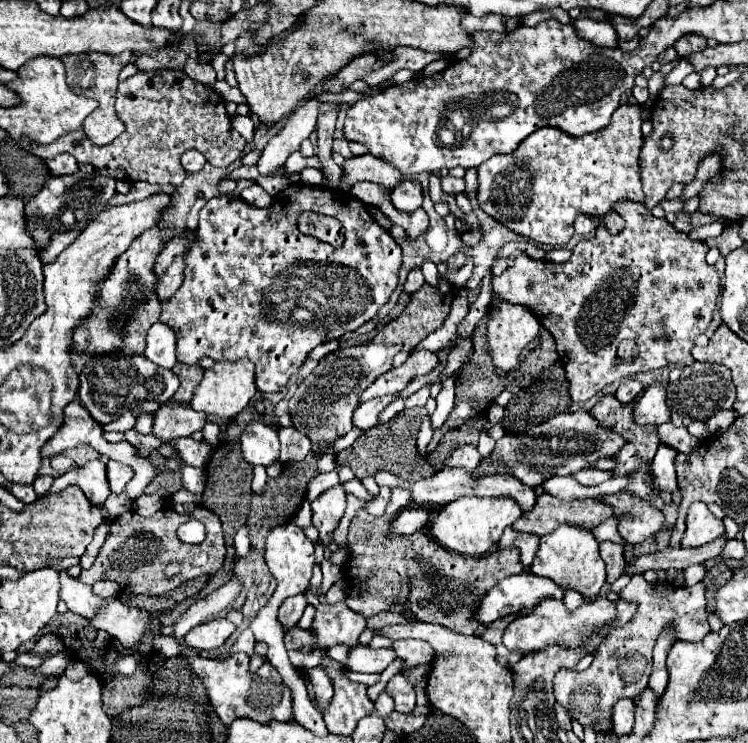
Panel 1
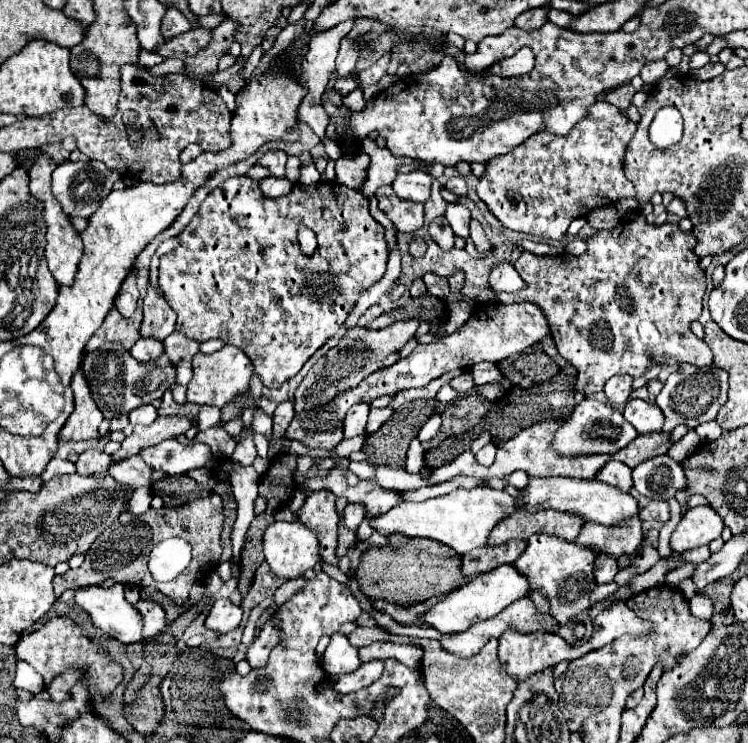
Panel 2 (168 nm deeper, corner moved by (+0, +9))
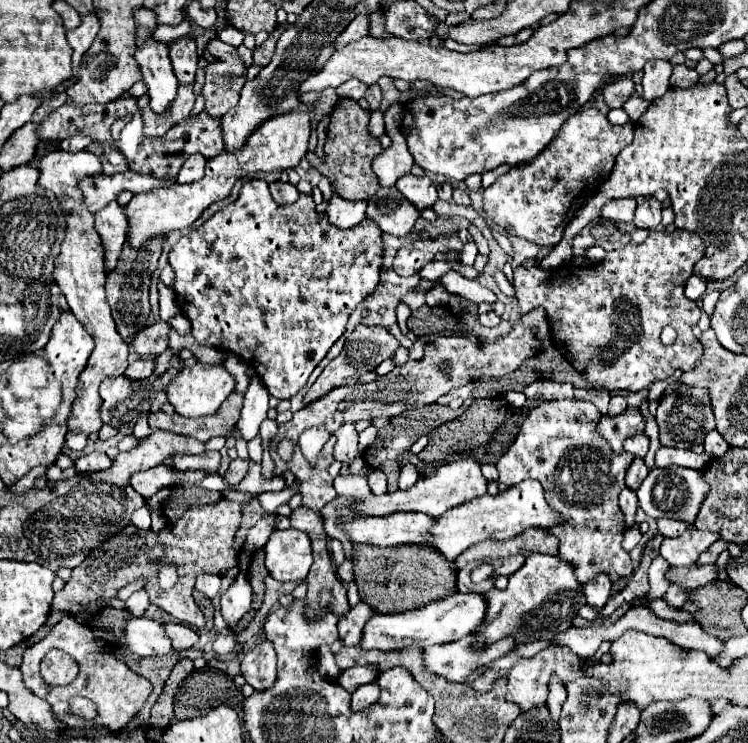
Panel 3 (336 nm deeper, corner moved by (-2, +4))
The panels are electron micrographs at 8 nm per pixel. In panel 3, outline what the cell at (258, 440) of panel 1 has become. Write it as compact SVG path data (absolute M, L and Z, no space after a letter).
M240 458L232 460L232 462L230 462L228 472L224 474L224 482L228 482L228 484L236 486L236 484L238 484L238 482L244 478L246 470L248 470L248 462L246 462L246 460L240 460Z

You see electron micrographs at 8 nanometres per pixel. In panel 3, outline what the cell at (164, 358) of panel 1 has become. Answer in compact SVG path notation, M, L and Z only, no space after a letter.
M136 360L136 362L132 362L132 364L126 368L124 376L130 378L130 380L144 380L144 378L148 378L152 372L154 372L154 362L150 362L150 360Z

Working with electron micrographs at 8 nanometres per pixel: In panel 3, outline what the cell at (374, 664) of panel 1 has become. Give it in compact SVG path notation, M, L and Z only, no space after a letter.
M370 682L370 684L364 684L360 686L354 694L352 694L352 710L354 712L364 712L366 708L370 708L374 702L378 702L378 696L380 696L380 686L376 682Z

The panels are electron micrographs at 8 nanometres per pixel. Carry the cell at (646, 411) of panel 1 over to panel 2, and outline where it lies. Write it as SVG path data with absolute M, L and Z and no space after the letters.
M630 399L624 409L624 417L628 423L636 427L638 433L660 431L664 425L664 415L656 403L648 403L644 399Z

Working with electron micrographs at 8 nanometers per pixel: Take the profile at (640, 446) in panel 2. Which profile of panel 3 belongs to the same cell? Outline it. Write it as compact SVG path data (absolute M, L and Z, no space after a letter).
M634 458L634 462L630 464L628 472L626 472L626 486L630 490L638 490L638 486L642 484L642 480L648 476L648 468L644 464L642 458Z

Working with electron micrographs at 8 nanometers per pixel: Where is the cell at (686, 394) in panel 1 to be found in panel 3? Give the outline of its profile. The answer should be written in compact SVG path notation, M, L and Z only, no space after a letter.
M674 382L666 388L664 398L658 404L656 422L660 428L660 444L670 448L692 448L694 444L702 444L706 434L716 426L708 392L704 388L676 388Z

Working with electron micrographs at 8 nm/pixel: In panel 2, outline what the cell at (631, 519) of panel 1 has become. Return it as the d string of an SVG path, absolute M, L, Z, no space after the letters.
M532 477L518 505L526 505L528 509L544 507L544 509L572 511L580 515L584 521L598 521L602 525L618 525L632 517L638 517L640 513L640 505L630 493L624 493L622 489L608 485L604 481L598 481L598 479L584 481L584 479L572 479L572 477L544 477L544 479Z

